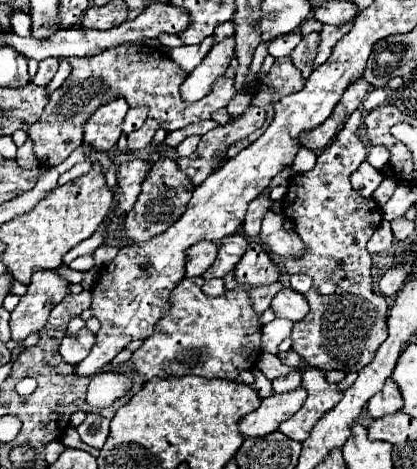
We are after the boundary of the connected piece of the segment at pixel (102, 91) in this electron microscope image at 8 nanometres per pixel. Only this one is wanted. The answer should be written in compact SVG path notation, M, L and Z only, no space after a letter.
M119 45L95 57L85 57L85 59L71 57L69 63L73 67L71 75L57 91L51 93L51 99L45 105L41 119L33 123L33 127L29 127L27 131L29 139L33 141L35 157L43 167L55 167L63 163L71 155L71 151L83 143L83 125L91 117L91 113L103 103L109 103L109 99L115 99L117 95L123 95L129 107L137 105L149 107L151 133L143 131L129 133L127 147L133 151L143 151L145 147L149 147L159 125L165 125L167 131L175 131L199 123L203 119L211 119L211 115L217 109L227 107L227 103L235 95L233 81L221 77L217 81L217 87L213 87L213 91L205 99L201 99L201 103L185 105L179 97L179 85L185 81L185 75L181 75L181 71L173 67L167 55L147 45Z

